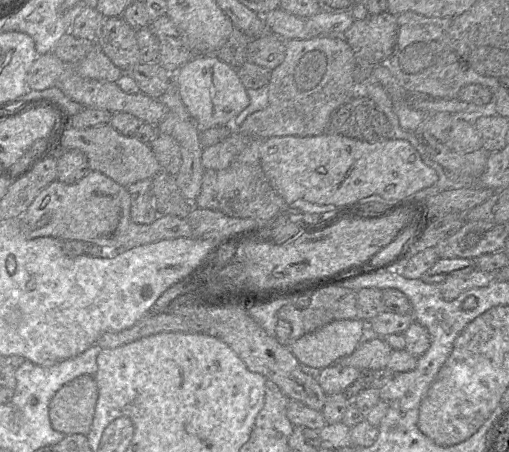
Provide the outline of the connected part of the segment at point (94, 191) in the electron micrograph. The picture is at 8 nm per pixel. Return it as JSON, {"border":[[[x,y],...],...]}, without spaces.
{"border":[[[90,171],[75,184],[54,180],[42,189],[28,208],[20,214],[19,228],[26,239],[53,237],[79,240],[117,250],[172,238],[189,238],[193,230],[186,218],[173,215],[158,216],[151,224],[138,224],[130,217],[131,199],[127,189],[98,171]]]}

